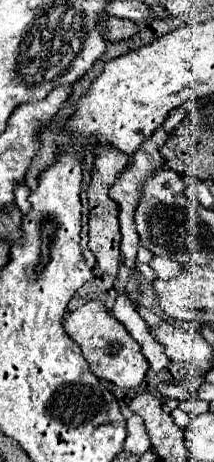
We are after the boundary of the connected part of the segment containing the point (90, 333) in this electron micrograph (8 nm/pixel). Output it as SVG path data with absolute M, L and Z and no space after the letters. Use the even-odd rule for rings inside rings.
M92 300L92 302L86 302L84 306L76 308L74 312L70 312L64 318L64 330L82 348L82 354L84 354L86 362L90 364L90 370L98 378L110 380L112 384L126 388L126 390L140 386L140 382L144 380L144 376L148 372L148 362L142 356L138 342L132 340L132 336L126 332L126 326L122 322L118 322L106 310L104 304Z

